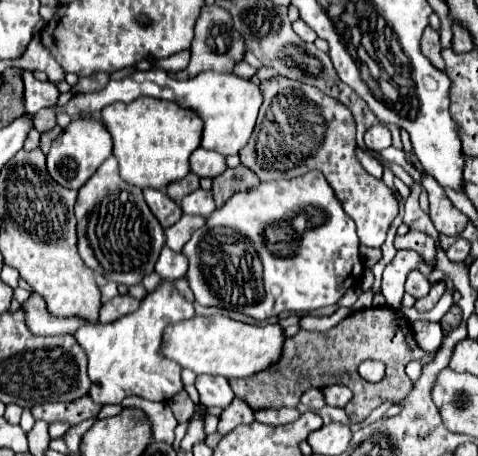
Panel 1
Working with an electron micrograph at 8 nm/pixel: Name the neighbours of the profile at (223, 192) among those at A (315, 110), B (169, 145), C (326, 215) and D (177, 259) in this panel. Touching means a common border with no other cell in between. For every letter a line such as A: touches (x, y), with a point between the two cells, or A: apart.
A: touches (251, 171)
B: apart
C: touches (239, 191)
D: apart

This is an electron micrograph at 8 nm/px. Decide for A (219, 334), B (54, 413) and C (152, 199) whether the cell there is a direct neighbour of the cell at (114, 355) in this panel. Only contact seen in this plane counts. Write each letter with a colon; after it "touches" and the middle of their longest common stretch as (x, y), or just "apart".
A: touches (164, 341)
B: touches (94, 401)
C: apart

